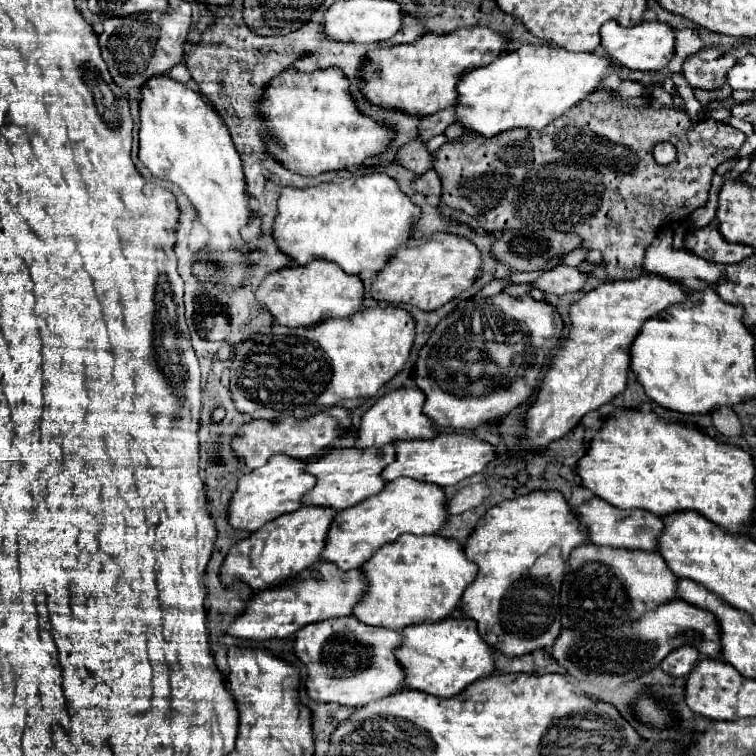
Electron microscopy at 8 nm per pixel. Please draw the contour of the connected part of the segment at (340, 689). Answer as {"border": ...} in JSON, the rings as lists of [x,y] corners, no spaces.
{"border":[[[352,615],[300,627],[294,637],[294,655],[308,669],[308,679],[304,683],[308,697],[358,709],[370,701],[392,695],[404,685],[404,669],[394,657],[394,647],[398,643],[400,633],[364,625]]]}

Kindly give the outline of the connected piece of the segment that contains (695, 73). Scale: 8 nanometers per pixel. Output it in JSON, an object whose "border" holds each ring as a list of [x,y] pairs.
{"border":[[[708,47],[692,55],[682,65],[682,73],[686,75],[686,81],[690,83],[690,87],[716,89],[726,83],[726,73],[734,63],[736,63],[736,57],[732,57],[730,53],[716,47]]]}

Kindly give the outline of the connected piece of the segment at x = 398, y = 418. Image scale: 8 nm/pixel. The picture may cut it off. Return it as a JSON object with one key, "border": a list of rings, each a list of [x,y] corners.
{"border":[[[396,389],[382,395],[362,415],[354,445],[358,449],[366,449],[366,447],[382,447],[386,443],[392,443],[394,439],[432,439],[434,423],[428,417],[424,417],[422,405],[424,405],[424,393],[420,389]]]}

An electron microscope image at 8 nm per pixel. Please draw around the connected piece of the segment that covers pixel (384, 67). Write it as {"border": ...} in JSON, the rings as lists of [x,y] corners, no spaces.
{"border":[[[488,27],[458,29],[450,35],[426,33],[414,43],[402,43],[394,47],[380,47],[366,53],[366,63],[360,73],[364,79],[362,95],[366,101],[384,109],[398,109],[408,115],[432,115],[446,107],[456,105],[458,79],[478,67],[484,67],[498,59],[510,43],[502,35]]]}

